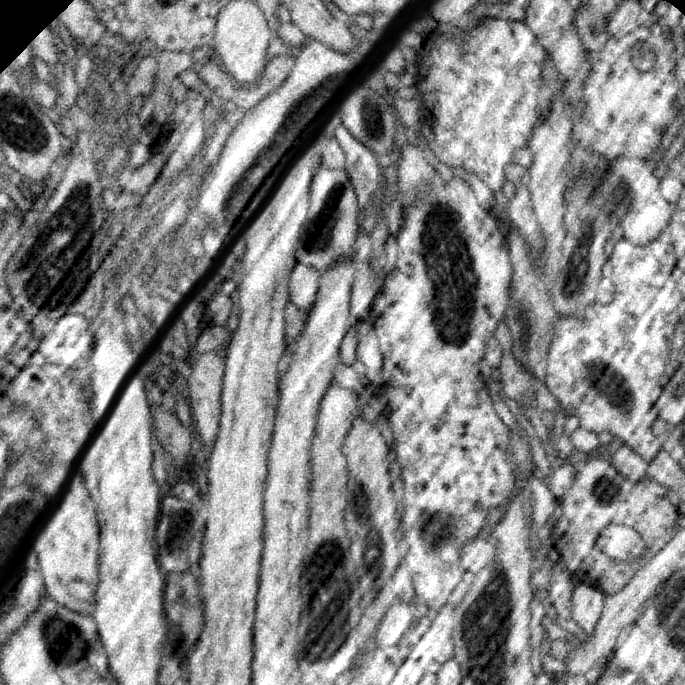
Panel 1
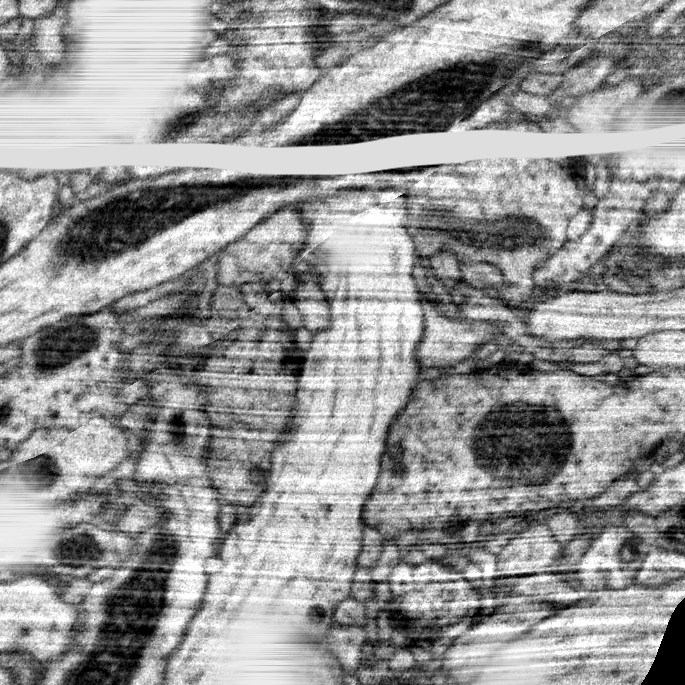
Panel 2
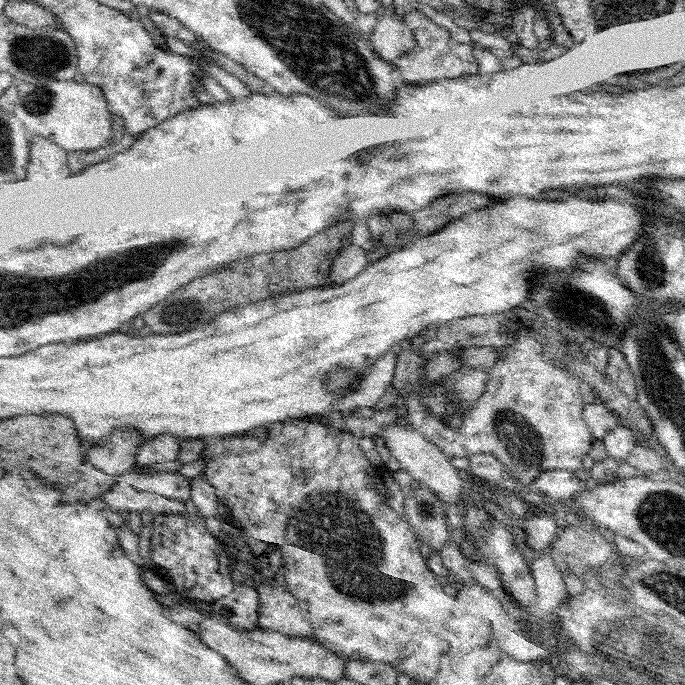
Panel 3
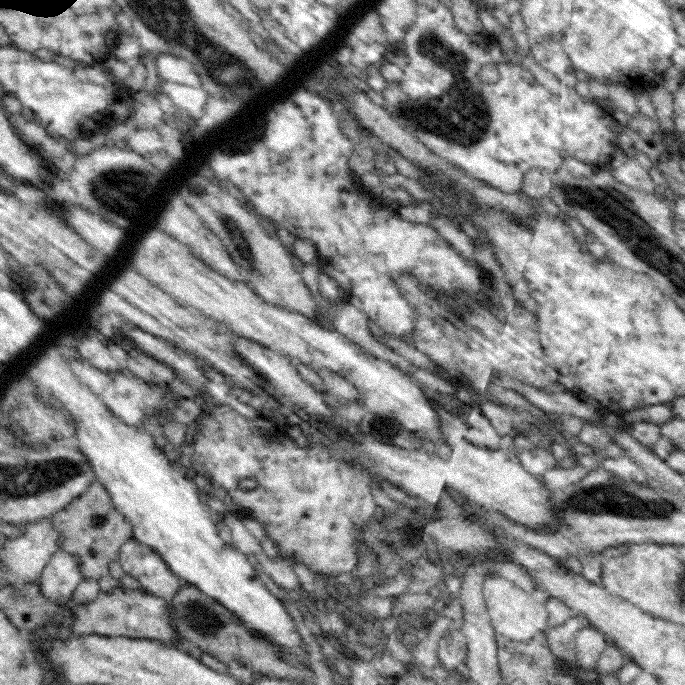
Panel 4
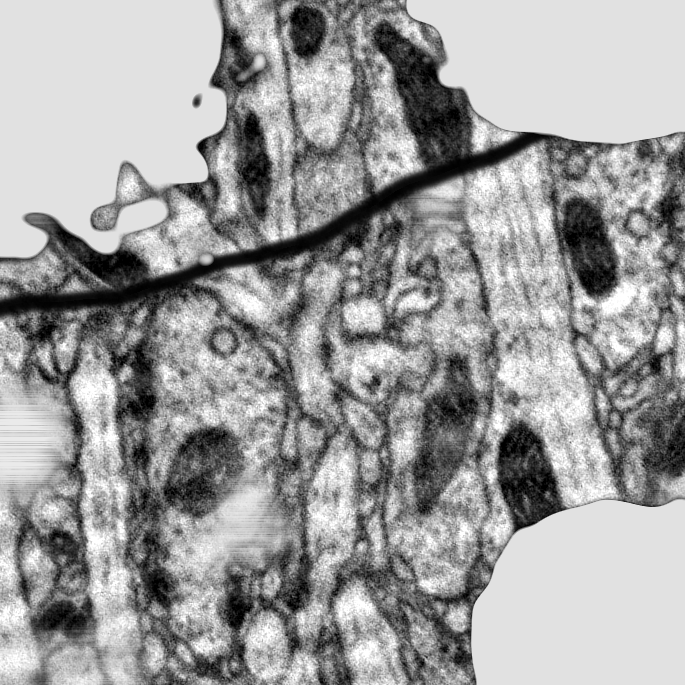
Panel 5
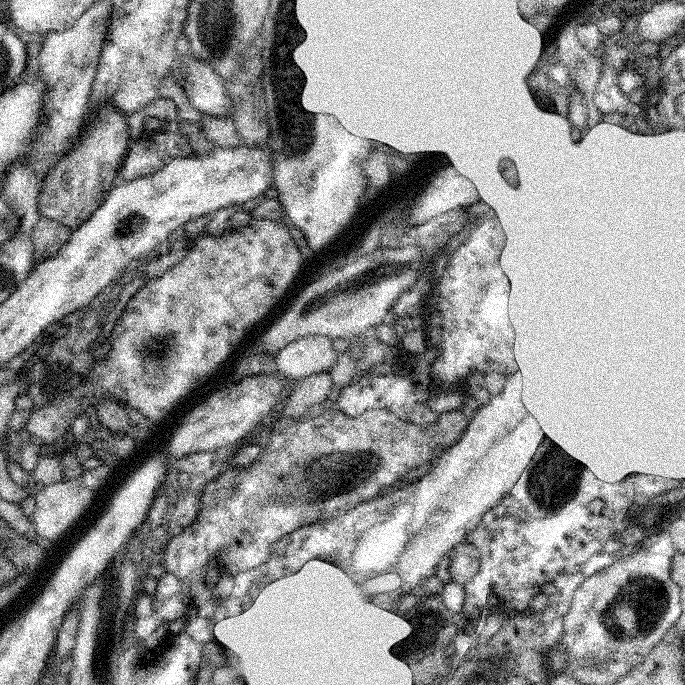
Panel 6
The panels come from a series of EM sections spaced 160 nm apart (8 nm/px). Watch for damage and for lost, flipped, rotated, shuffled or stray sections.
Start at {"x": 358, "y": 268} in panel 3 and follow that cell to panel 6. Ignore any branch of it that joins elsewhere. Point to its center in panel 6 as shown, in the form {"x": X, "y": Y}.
{"x": 316, "y": 354}

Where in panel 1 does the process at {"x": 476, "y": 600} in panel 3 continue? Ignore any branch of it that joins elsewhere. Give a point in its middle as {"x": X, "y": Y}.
{"x": 241, "y": 37}

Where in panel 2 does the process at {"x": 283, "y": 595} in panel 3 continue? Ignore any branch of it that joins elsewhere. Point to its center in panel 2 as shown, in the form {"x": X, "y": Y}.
{"x": 530, "y": 551}

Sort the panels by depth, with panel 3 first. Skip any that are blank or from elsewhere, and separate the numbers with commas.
3, 2, 5, 6, 4, 1

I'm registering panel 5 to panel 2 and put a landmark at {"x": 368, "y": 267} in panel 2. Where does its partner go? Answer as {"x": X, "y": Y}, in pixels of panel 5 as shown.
{"x": 409, "y": 354}

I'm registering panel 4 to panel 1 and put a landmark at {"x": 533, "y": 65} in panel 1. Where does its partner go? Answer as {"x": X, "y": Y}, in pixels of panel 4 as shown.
{"x": 679, "y": 335}

